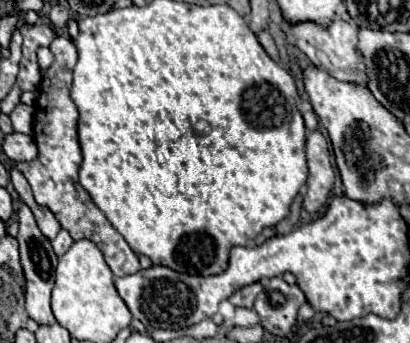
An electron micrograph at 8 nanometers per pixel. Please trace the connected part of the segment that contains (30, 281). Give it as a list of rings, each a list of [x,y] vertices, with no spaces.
[[[21,203],[19,211],[19,233],[17,233],[17,241],[19,241],[19,255],[21,255],[21,265],[23,265],[23,273],[27,279],[27,289],[25,289],[25,309],[29,313],[31,319],[35,319],[37,323],[45,323],[51,325],[53,313],[51,313],[51,291],[53,291],[53,283],[55,283],[55,267],[57,267],[57,255],[53,253],[51,241],[45,239],[45,235],[41,235],[41,229],[37,227],[37,221],[33,219],[31,209]]]

